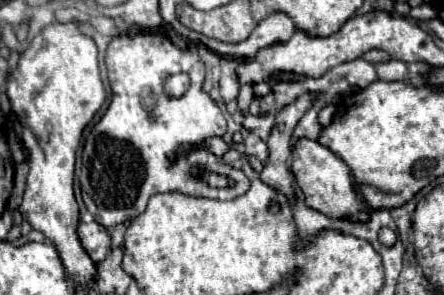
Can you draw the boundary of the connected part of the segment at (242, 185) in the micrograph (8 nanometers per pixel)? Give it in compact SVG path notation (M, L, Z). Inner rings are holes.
M158 33L120 35L110 41L104 61L112 101L84 141L80 173L82 199L100 225L112 227L128 223L130 217L138 217L146 209L146 203L154 193L180 191L192 197L226 201L248 191L248 177L242 171L224 165L216 155L206 149L186 153L190 145L194 147L208 137L220 137L226 133L226 119L222 111L210 95L202 91L204 65L194 49L180 49L166 35ZM182 71L190 73L190 87L182 97L170 97L164 91L164 81L170 73ZM148 93L156 95L156 107L152 111L144 107L144 97ZM168 155L176 155L176 161L170 163ZM210 171L218 175L232 175L234 187L210 187L202 177Z

